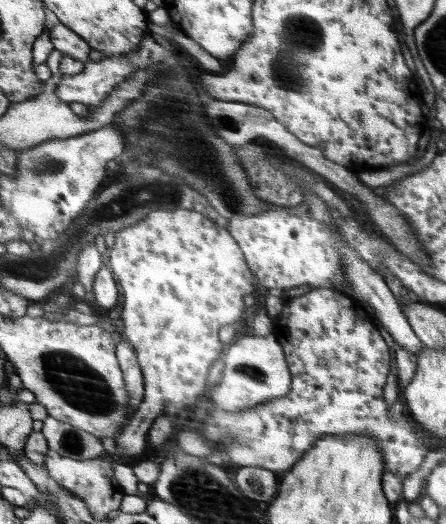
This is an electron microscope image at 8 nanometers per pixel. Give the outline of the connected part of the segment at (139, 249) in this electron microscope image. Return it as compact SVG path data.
M181 208L181 210L157 210L152 212L147 220L143 220L143 222L139 222L139 224L133 227L126 228L116 233L115 236L116 243L114 247L109 250L107 255L109 265L113 268L113 272L124 290L125 304L121 316L125 320L124 337L130 340L137 349L137 356L139 356L139 362L143 367L146 378L145 400L141 408L133 415L129 426L127 426L120 435L118 446L125 450L127 455L139 456L146 455L151 430L161 415L167 412L173 414L191 414L191 411L193 411L193 402L195 402L197 396L203 394L203 390L205 390L205 384L207 384L205 378L207 378L207 374L209 374L209 368L211 368L211 364L219 358L219 354L221 354L221 350L223 350L223 344L219 342L219 336L217 336L217 334L219 334L219 328L221 328L221 326L227 326L227 324L235 324L235 320L241 318L241 314L243 314L243 310L245 310L245 306L243 306L243 296L247 296L247 294L253 292L253 278L251 278L251 272L249 272L250 267L236 239L231 238L225 228L217 226L215 222L211 222L209 218L205 218L203 214L199 214L199 212L195 212L195 210L185 210L185 208Z

